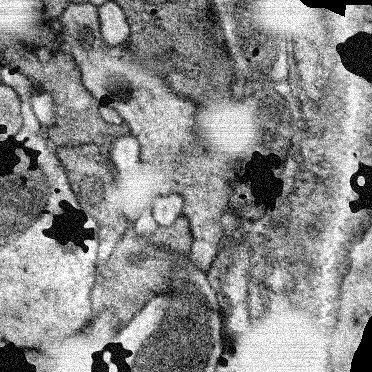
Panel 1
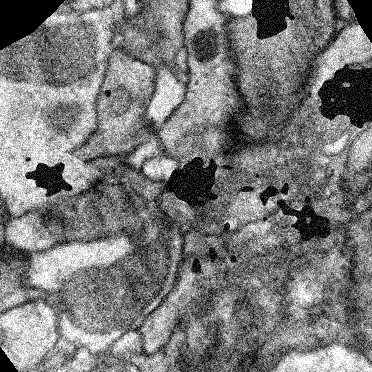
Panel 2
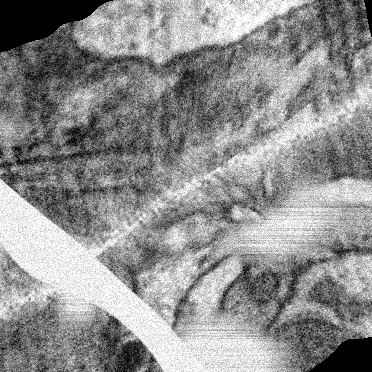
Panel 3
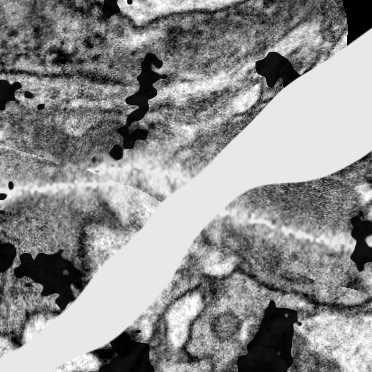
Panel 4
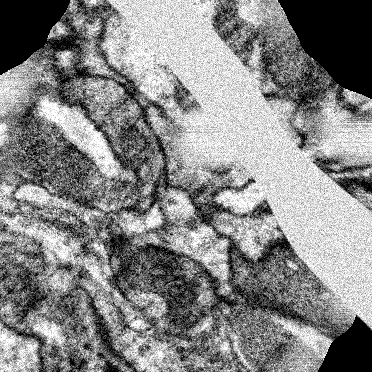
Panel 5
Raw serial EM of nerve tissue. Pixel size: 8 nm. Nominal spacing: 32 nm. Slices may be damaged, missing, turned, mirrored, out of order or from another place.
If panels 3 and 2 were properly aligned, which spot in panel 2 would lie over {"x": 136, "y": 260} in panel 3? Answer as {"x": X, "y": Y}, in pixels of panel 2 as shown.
{"x": 238, "y": 115}

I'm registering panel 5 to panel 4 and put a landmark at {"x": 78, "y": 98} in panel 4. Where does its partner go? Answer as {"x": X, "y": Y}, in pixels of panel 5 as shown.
{"x": 130, "y": 327}

